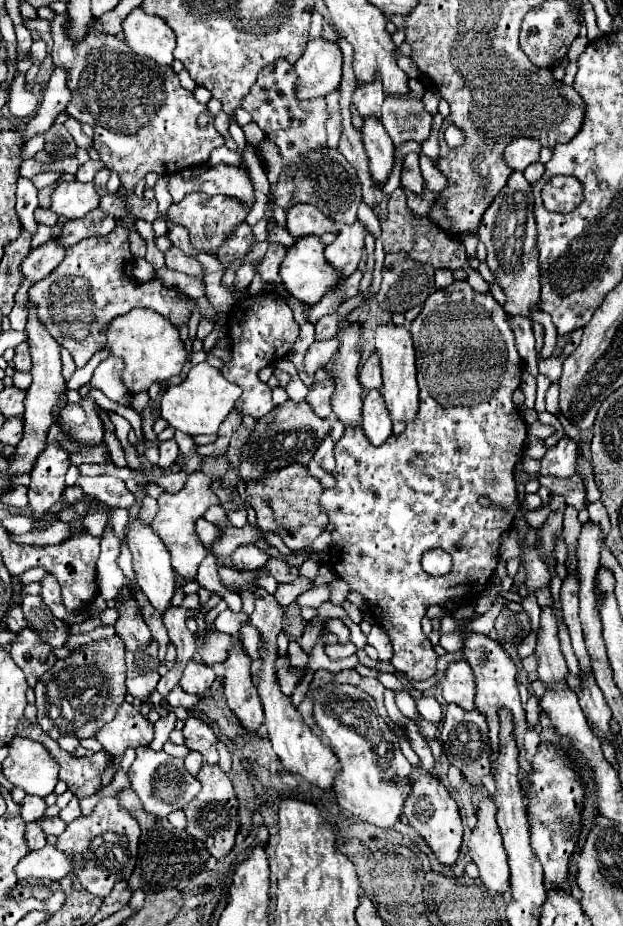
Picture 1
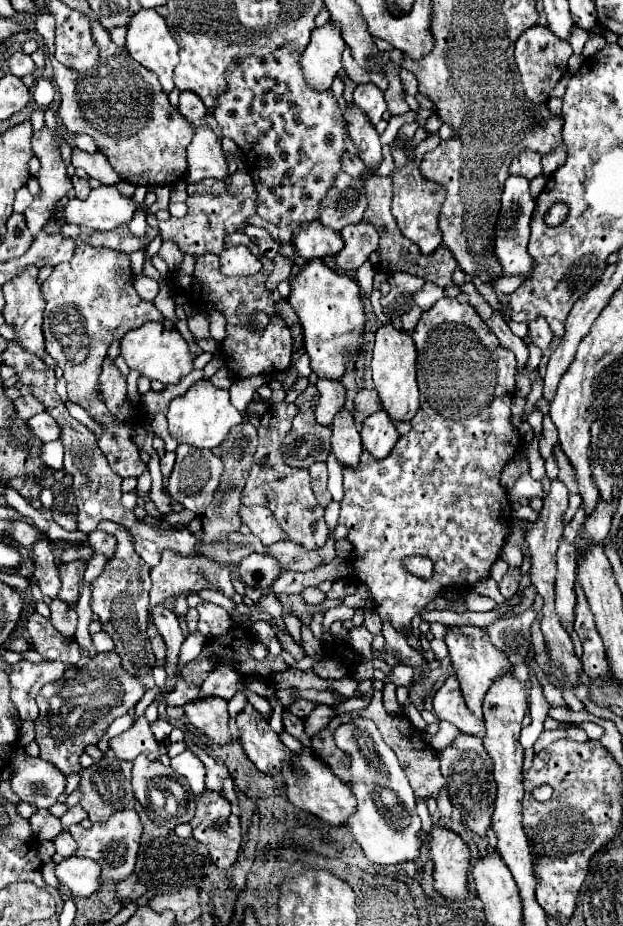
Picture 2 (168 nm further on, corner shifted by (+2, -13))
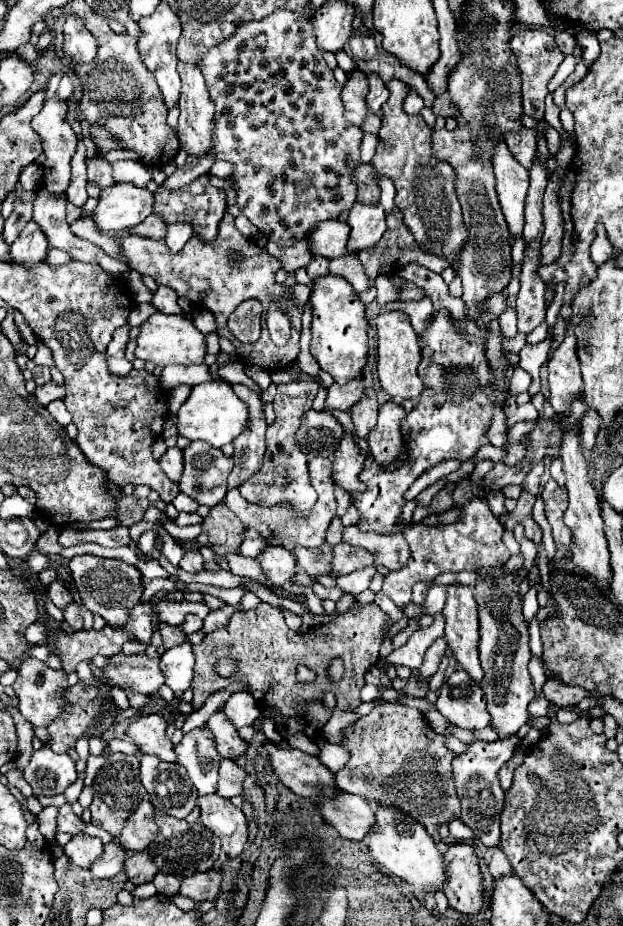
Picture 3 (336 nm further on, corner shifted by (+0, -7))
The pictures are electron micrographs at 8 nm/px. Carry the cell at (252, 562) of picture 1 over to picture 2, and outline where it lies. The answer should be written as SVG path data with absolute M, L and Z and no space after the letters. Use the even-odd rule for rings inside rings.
M249 555L239 563L239 577L255 589L269 589L281 575L281 565L271 555Z

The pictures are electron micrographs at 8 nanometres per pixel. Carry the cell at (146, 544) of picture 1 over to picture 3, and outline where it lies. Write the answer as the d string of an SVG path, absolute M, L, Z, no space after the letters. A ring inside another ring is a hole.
M187 635L181 645L175 645L161 655L161 671L165 675L165 685L171 687L175 695L181 695L191 687L193 663L195 655Z

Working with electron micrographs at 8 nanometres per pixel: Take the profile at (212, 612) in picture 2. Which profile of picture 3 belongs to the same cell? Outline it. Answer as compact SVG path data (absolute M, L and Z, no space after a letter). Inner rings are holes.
M161 599L157 601L155 605L155 613L159 617L159 621L163 623L169 623L169 625L181 625L183 623L183 617L187 613L195 613L195 615L201 615L203 619L209 615L209 607L205 601L199 601L199 603L191 603L191 601L183 601L183 603L173 603L173 601L167 601L167 599Z

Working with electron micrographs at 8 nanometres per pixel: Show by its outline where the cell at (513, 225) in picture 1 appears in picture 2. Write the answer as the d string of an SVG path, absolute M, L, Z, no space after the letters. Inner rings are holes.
M509 175L503 187L501 199L501 213L497 219L497 239L495 239L495 253L499 255L499 263L503 263L503 275L525 275L533 273L533 259L527 253L529 243L529 223L535 209L535 201L529 193L529 181L521 175Z

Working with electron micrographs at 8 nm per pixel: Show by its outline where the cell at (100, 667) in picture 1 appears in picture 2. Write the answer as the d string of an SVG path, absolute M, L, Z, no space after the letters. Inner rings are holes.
M111 651L111 653L99 653L95 659L91 659L83 669L67 669L63 679L49 683L47 687L43 687L43 691L39 691L37 695L37 705L39 705L39 719L35 721L35 733L37 733L37 745L41 747L41 755L43 759L55 763L59 767L61 773L71 775L71 773L79 773L81 765L79 765L79 755L83 753L83 749L89 743L99 743L101 737L105 735L107 727L111 725L113 719L125 715L131 707L135 707L139 703L139 699L145 695L147 687L141 685L137 681L137 677L133 677L131 673L127 673L121 667L121 657Z

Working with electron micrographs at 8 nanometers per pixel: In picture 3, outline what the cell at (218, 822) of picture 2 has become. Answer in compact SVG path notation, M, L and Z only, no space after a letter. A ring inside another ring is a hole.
M213 793L199 797L201 823L221 839L229 857L239 857L247 843L247 817L229 799Z

